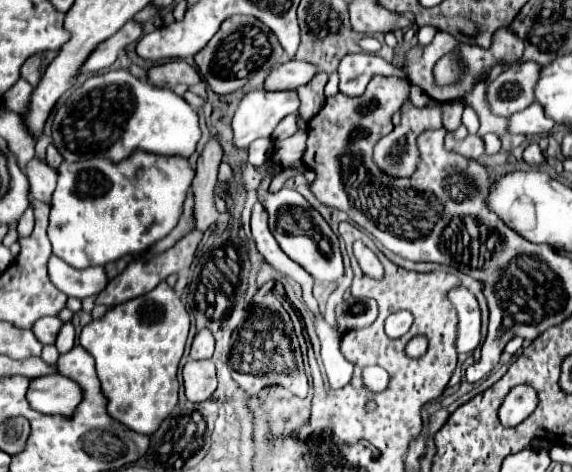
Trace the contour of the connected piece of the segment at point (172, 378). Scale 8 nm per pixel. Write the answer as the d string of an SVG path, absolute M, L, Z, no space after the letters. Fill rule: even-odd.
M166 281L158 283L158 287L154 287L150 293L142 297L136 297L132 301L108 309L102 319L90 321L84 327L80 335L80 345L84 337L84 349L96 359L96 373L102 383L102 391L108 397L108 413L120 423L128 425L132 431L152 435L160 427L160 423L170 415L170 411L176 407L178 403L176 371L184 355L188 327L190 327L188 311Z

